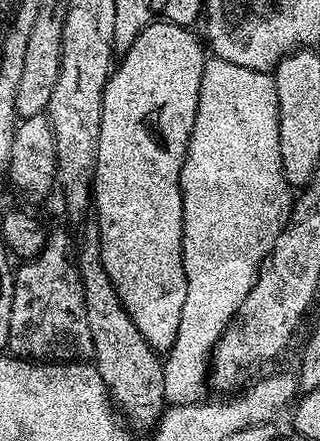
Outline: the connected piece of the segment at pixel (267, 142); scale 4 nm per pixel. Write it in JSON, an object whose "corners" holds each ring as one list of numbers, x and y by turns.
{"corners":[[215,55,205,60,202,85,198,91,198,111,180,172,186,303,182,303,178,335,163,358,166,383,164,400,168,405,199,405,209,396,212,352,232,322,232,316,238,307,242,307,242,299,250,295,261,265,286,227,288,216,292,214,294,193,284,178,282,151,278,151,279,118,276,78,271,72,238,67,238,63,230,63]]}

